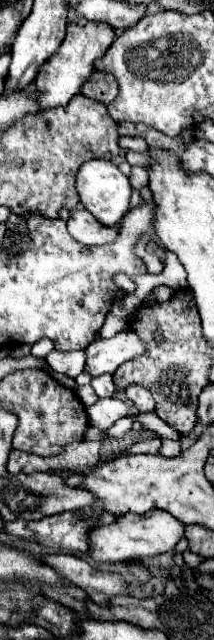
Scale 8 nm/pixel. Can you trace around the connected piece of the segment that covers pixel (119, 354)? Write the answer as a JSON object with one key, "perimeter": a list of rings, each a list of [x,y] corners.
{"perimeter":[[[125,328],[109,340],[95,338],[95,342],[91,342],[91,346],[85,348],[85,372],[93,378],[99,374],[113,374],[123,362],[135,358],[137,354],[143,354],[143,350],[145,344],[129,328]]]}

